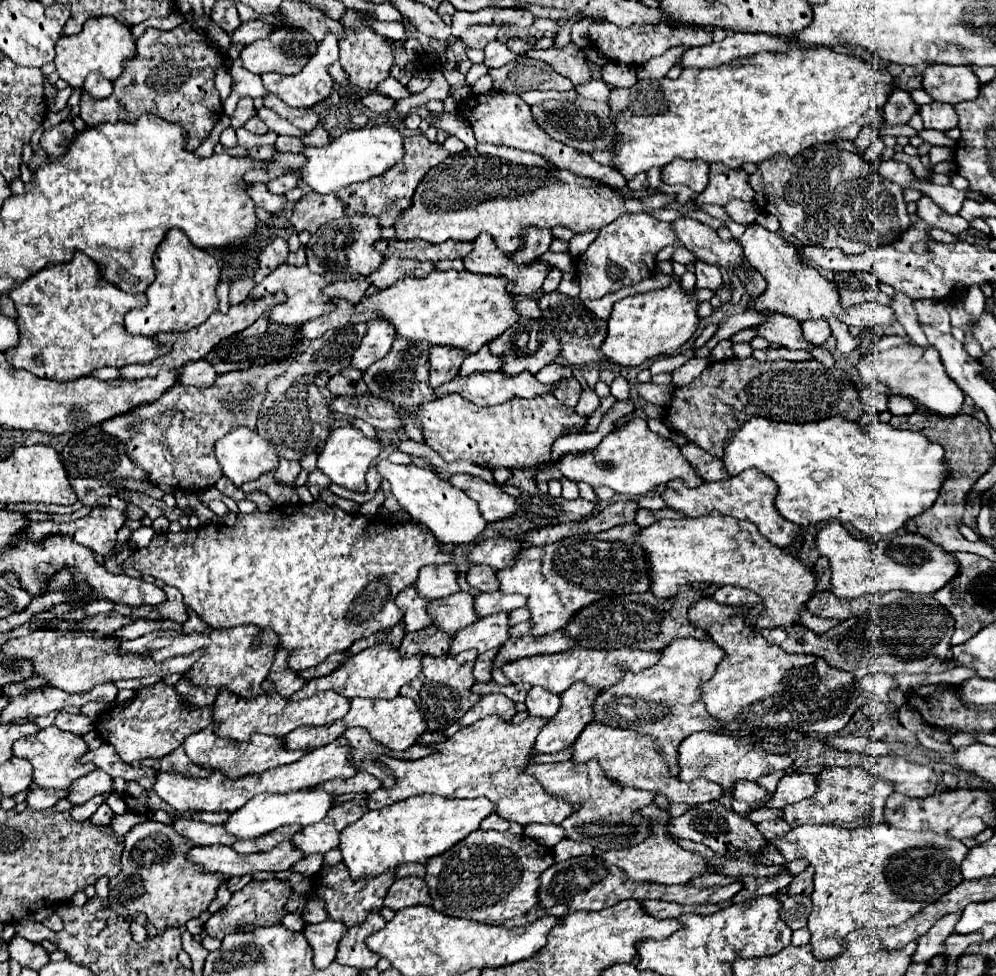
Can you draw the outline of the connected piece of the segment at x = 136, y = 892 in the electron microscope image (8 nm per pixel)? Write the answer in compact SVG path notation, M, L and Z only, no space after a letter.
M147 820L143 824L137 824L125 834L125 850L121 854L121 872L109 882L111 888L111 908L121 914L127 920L133 920L137 912L145 914L147 920L157 928L157 932L163 932L163 928L173 926L179 928L187 924L191 918L197 918L201 912L205 912L211 904L211 900L217 896L217 888L229 880L229 876L223 874L207 874L199 864L193 864L187 860L187 852L191 848L191 840L177 834L171 824L161 824L155 820Z

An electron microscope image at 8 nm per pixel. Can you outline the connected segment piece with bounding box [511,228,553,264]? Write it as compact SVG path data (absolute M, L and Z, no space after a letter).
M531 228L531 232L525 232L525 246L519 252L515 252L511 258L517 264L529 264L529 262L537 260L541 254L545 254L549 250L551 240L553 240L551 230Z

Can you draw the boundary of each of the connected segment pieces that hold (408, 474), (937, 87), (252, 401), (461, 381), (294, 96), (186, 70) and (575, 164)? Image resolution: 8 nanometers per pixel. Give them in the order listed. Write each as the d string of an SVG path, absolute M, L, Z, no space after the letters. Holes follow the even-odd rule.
M385 458L377 462L377 468L379 468L381 476L385 480L389 480L391 492L399 500L399 504L411 514L411 518L425 524L435 534L435 538L439 542L443 542L443 544L449 544L449 542L451 544L471 544L485 530L487 520L481 516L477 504L471 498L467 498L467 494L463 490L457 490L449 480L443 480L435 472L419 468L415 464L397 466Z
M929 64L923 72L923 90L937 102L959 104L975 100L979 94L979 80L969 66Z
M297 348L285 362L223 374L211 388L177 384L155 404L145 404L145 408L139 408L139 412L129 412L127 416L115 416L115 420L107 420L107 424L101 424L101 428L103 432L111 432L127 444L131 460L149 472L149 482L165 482L187 492L201 492L223 476L213 452L215 442L235 426L247 426L255 430L267 384L285 372L289 362L295 360L299 352L301 348ZM157 442L161 444L161 452L157 452Z
M477 372L471 376L457 376L455 380L435 388L437 396L447 396L451 392L461 394L477 406L495 406L513 396L535 398L539 394L547 394L551 392L551 386L541 384L531 372L515 376L503 376L503 372Z
M329 34L319 46L315 56L311 56L311 60L303 66L303 70L299 74L287 76L287 74L279 74L279 72L267 72L263 74L263 84L269 92L275 92L285 104L293 106L293 108L311 108L313 104L325 100L331 94L333 88L333 78L327 74L327 66L333 64L339 56L339 46L337 46L337 38L333 34Z
M189 22L173 30L147 28L145 34L137 40L137 56L127 62L125 74L113 82L115 92L105 100L93 100L83 92L79 102L79 116L85 124L103 124L117 120L137 120L143 114L155 114L171 122L179 122L187 138L185 148L193 152L209 136L215 122L221 118L223 108L219 92L215 88L217 66L225 58L219 50L207 44L207 38L201 36Z
M491 90L489 94L473 94L467 100L461 100L457 104L457 114L461 114L473 128L477 142L489 142L489 144L501 144L509 148L519 148L519 150L529 150L535 154L541 154L549 158L557 168L571 168L579 176L595 176L595 180L603 180L603 184L615 184L617 188L625 188L627 182L615 168L597 164L589 154L575 152L573 148L567 148L563 144L555 144L533 120L529 106L523 102L521 96L517 94L507 94L507 92L497 92Z

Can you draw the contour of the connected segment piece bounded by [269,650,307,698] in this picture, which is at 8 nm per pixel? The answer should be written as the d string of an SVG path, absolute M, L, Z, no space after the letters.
M279 650L275 656L275 662L271 666L271 672L269 672L269 680L277 686L277 692L285 698L293 696L297 690L303 688L303 684L307 684L305 678L301 678L295 670L291 670L287 666L289 654L291 652L287 652L287 650Z

